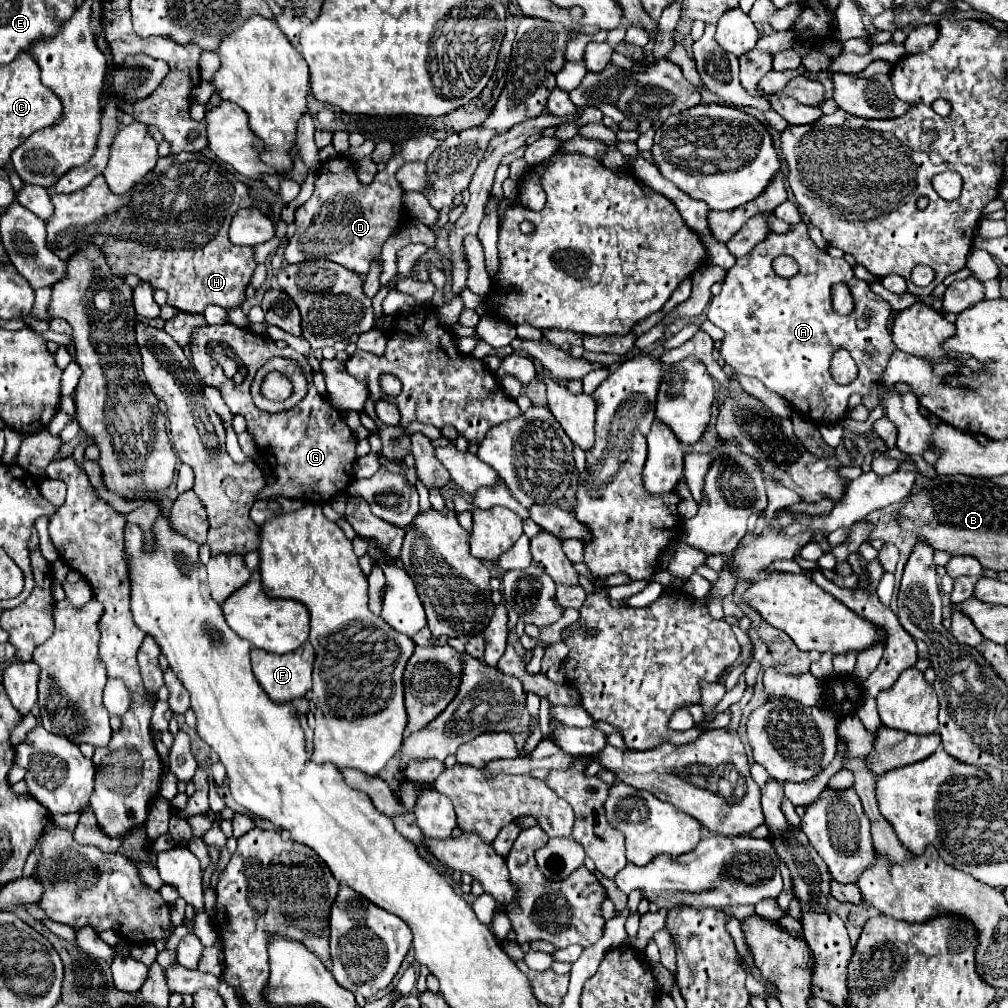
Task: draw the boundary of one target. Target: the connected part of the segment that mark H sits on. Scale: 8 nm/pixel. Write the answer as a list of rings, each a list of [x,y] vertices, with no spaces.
[[[201,151],[161,157],[155,169],[129,193],[111,193],[103,175],[97,175],[81,191],[69,195],[51,193],[51,201],[55,211],[51,219],[47,219],[47,247],[51,247],[59,259],[67,261],[81,247],[95,243],[105,251],[107,263],[115,275],[137,275],[155,289],[165,289],[169,293],[167,303],[185,313],[203,313],[211,303],[229,309],[245,301],[245,287],[255,271],[253,249],[229,241],[229,223],[239,209],[255,203],[249,189],[235,177],[235,173],[205,157]]]

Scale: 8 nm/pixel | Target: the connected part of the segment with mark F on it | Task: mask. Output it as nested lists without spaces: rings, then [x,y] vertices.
[[[309,641],[303,647],[289,651],[289,653],[283,653],[283,655],[259,651],[259,649],[251,651],[251,665],[253,665],[255,679],[261,683],[265,693],[277,703],[287,703],[297,697],[305,697],[305,693],[311,689],[313,659],[315,659],[315,653],[313,653],[313,647]]]

